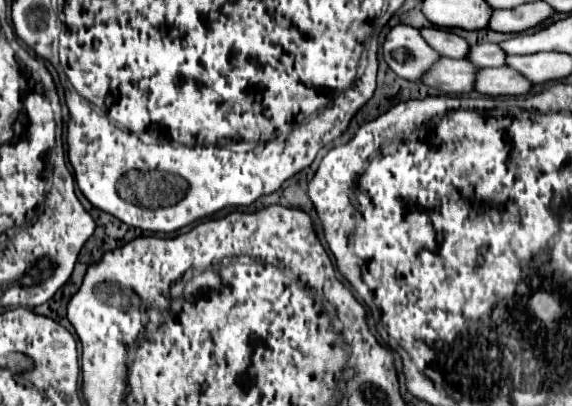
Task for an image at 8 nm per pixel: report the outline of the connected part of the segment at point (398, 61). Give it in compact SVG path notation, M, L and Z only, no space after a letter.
M395 25L383 43L383 59L407 81L419 81L441 55L427 45L421 31L411 25Z

